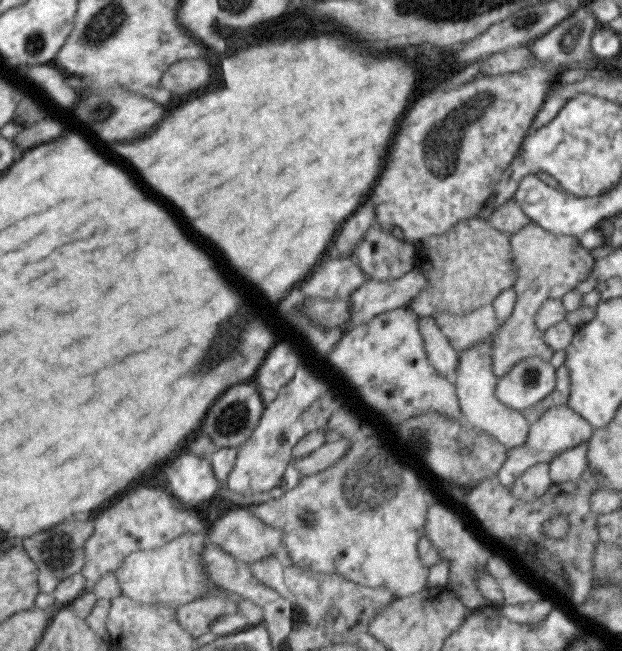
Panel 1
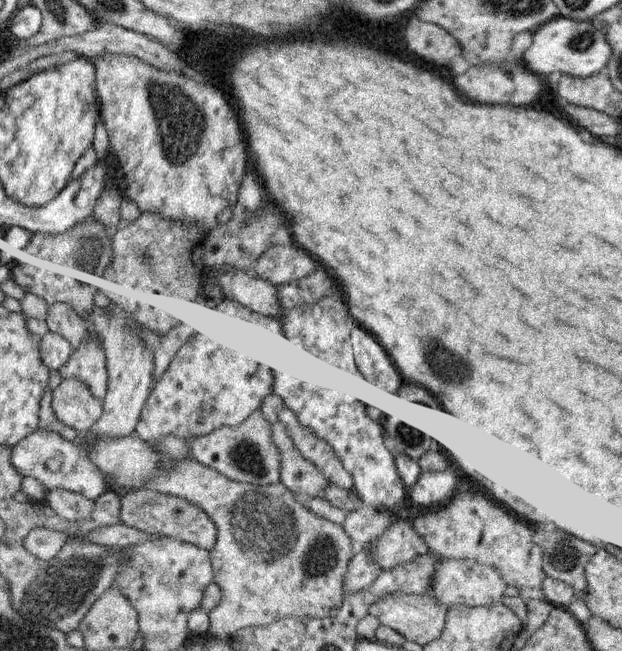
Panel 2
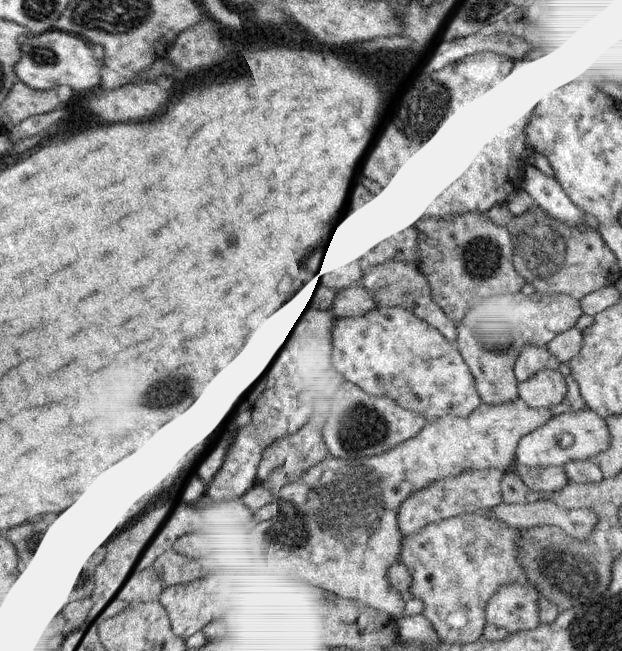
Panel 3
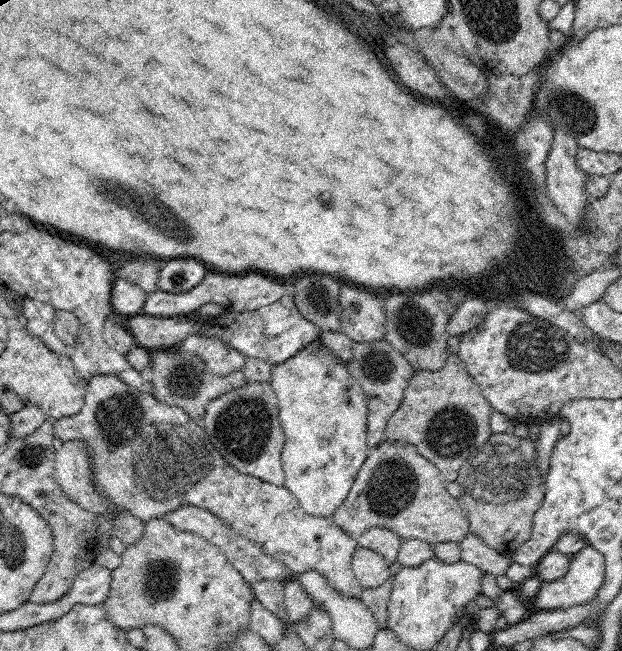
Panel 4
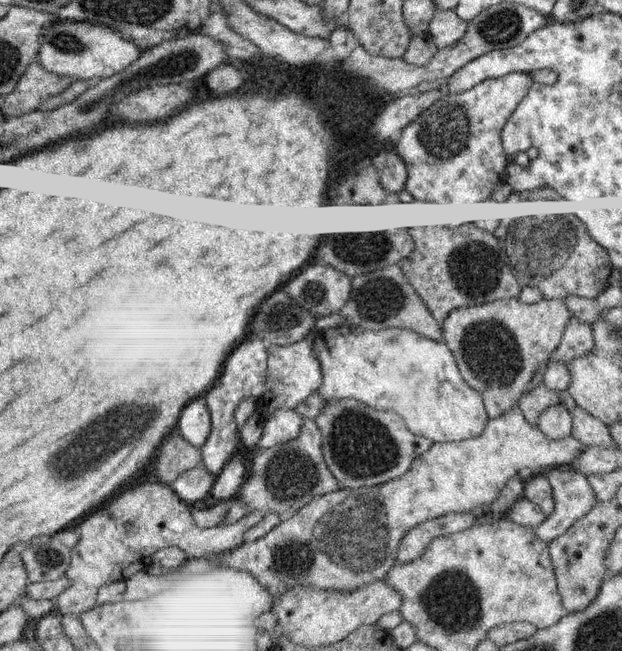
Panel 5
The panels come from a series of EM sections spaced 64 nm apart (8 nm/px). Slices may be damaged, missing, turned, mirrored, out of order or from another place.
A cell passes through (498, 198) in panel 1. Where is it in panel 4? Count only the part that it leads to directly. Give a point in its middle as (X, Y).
(606, 475)

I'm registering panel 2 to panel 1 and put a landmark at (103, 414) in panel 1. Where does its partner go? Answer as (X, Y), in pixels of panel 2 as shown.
(542, 391)

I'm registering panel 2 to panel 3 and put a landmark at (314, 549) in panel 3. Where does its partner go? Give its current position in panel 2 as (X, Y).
(295, 577)

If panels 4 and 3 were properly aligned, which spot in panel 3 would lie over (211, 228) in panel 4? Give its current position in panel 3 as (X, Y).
(176, 368)

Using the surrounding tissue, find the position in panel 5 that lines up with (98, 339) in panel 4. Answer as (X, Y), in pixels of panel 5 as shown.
(211, 536)

